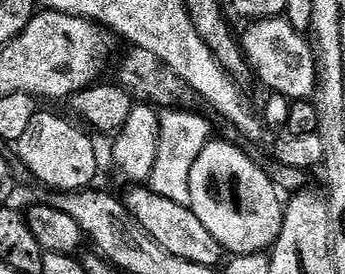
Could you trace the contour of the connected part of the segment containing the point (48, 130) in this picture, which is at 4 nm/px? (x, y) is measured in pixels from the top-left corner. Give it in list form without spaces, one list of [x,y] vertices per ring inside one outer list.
[[[35,113],[29,128],[17,143],[20,160],[41,181],[48,182],[51,186],[60,186],[60,191],[88,189],[94,183],[91,181],[99,174],[99,154],[91,143],[92,135],[82,125],[79,126],[74,126],[69,119],[62,118],[59,114]]]

